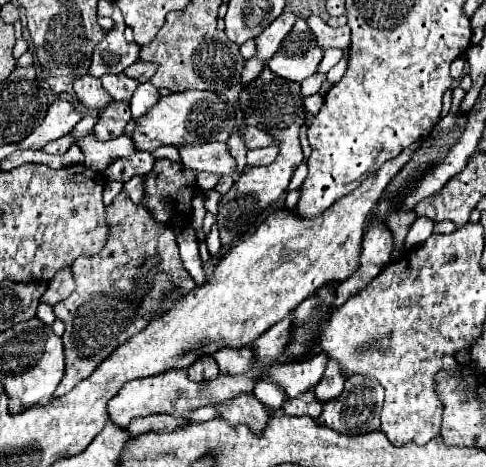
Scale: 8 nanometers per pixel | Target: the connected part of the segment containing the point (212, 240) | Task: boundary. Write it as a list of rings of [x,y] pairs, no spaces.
[[[217,225],[212,226],[205,240],[206,240],[210,255],[213,256],[214,253],[218,253],[220,237],[219,237],[219,230]]]

